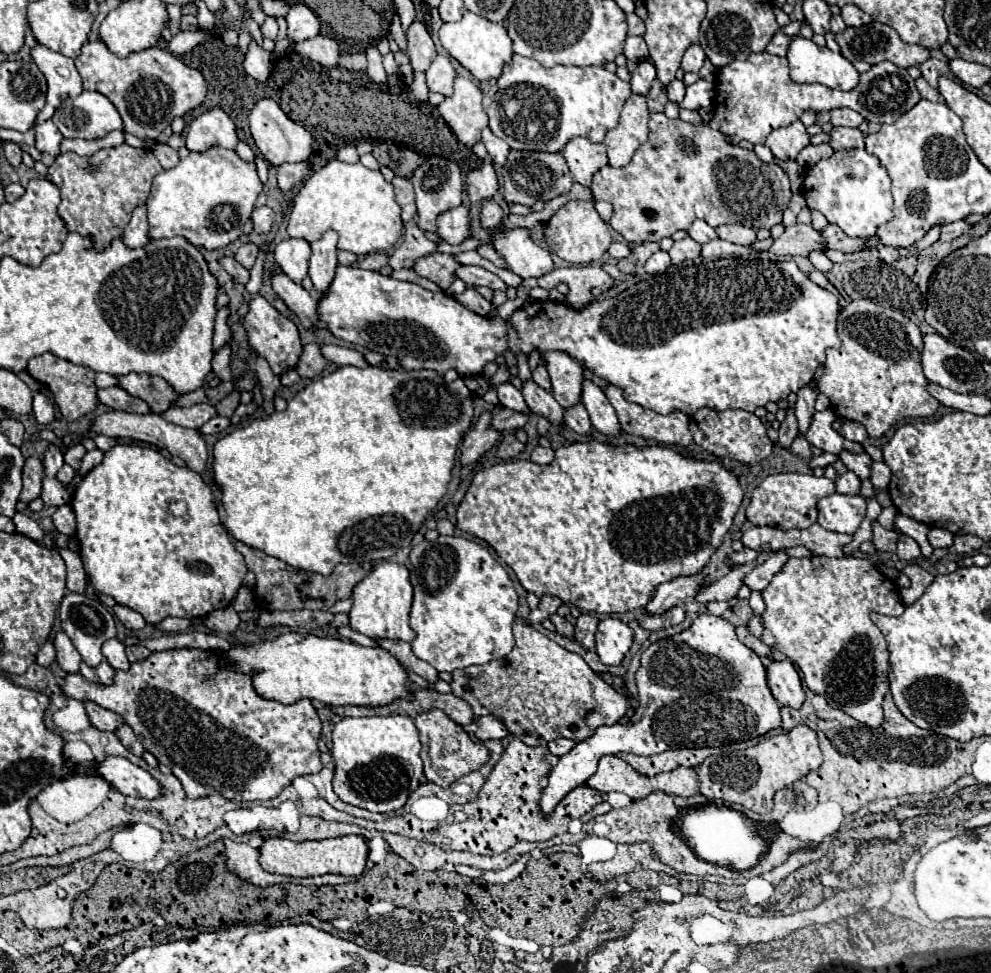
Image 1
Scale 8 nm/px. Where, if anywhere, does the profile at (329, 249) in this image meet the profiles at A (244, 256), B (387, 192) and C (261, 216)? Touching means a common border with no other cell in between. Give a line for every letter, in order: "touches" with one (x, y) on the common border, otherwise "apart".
A: apart
B: touches (328, 230)
C: apart

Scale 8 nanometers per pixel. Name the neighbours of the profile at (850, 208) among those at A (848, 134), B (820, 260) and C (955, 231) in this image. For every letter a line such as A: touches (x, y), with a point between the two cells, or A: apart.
A: touches (850, 148)
B: apart
C: apart

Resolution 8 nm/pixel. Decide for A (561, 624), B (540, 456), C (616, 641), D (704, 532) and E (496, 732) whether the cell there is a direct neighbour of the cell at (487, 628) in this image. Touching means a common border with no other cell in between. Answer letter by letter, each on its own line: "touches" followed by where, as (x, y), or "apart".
A: apart
B: apart
C: apart
D: touches (479, 541)
E: apart

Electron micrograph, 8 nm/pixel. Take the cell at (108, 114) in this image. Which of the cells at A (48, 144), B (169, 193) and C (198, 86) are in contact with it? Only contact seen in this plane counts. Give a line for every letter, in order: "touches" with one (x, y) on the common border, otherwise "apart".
A: touches (57, 127)
B: apart
C: touches (111, 104)

